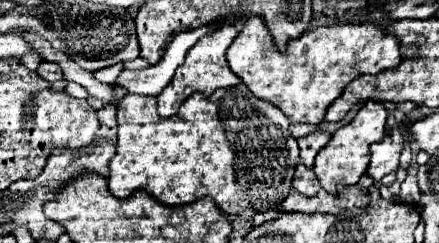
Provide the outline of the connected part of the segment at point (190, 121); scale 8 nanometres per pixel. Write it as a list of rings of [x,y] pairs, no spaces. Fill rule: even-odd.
[[[39,35],[23,37],[45,61],[59,63],[65,73],[67,81],[83,85],[89,95],[101,99],[103,103],[117,105],[117,123],[119,123],[119,141],[117,153],[109,161],[109,191],[119,197],[127,199],[133,195],[135,189],[149,191],[159,203],[169,207],[189,205],[201,197],[211,197],[217,207],[221,207],[227,215],[243,215],[243,213],[263,213],[271,207],[285,201],[291,191],[291,181],[295,173],[295,165],[299,161],[299,147],[297,141],[289,133],[289,119],[271,103],[253,97],[243,83],[231,89],[219,89],[211,97],[201,97],[195,93],[183,101],[177,115],[165,119],[157,113],[155,97],[141,97],[141,95],[125,95],[121,99],[115,97],[111,85],[97,81],[89,71],[75,65],[75,61],[67,59],[63,53],[51,47],[51,43]]]

